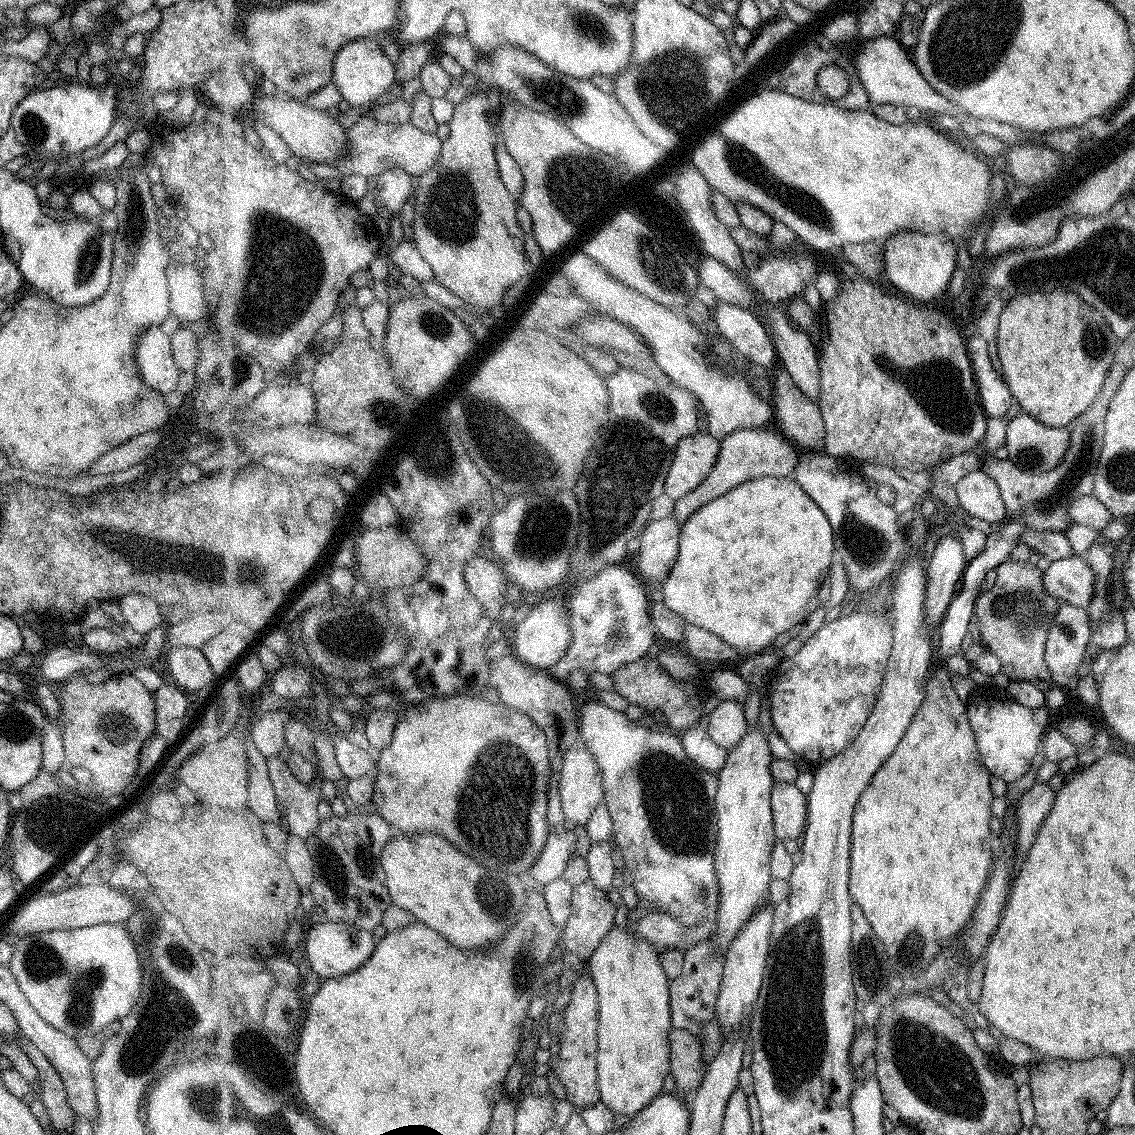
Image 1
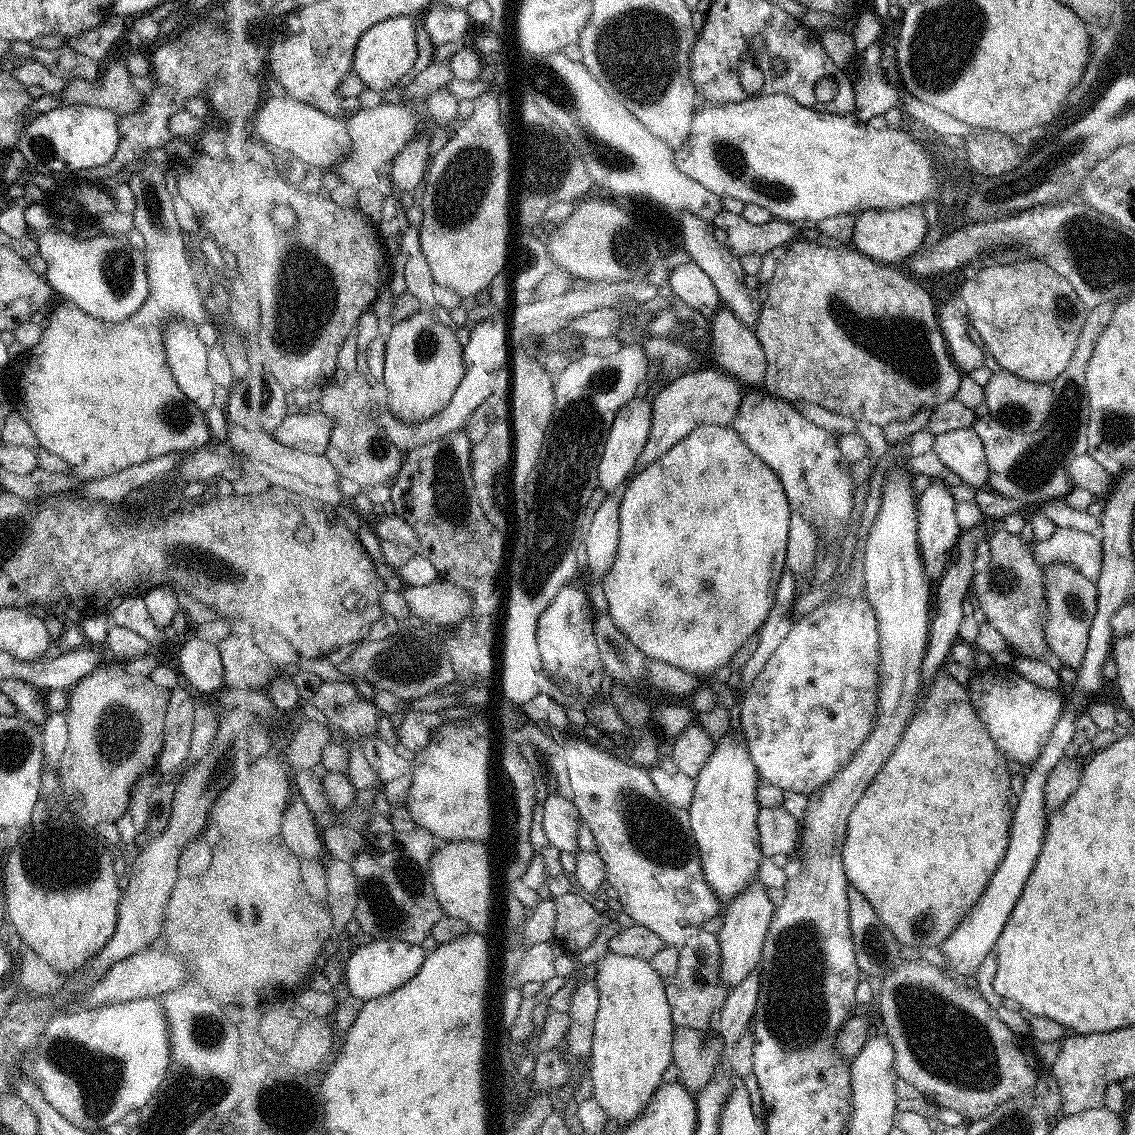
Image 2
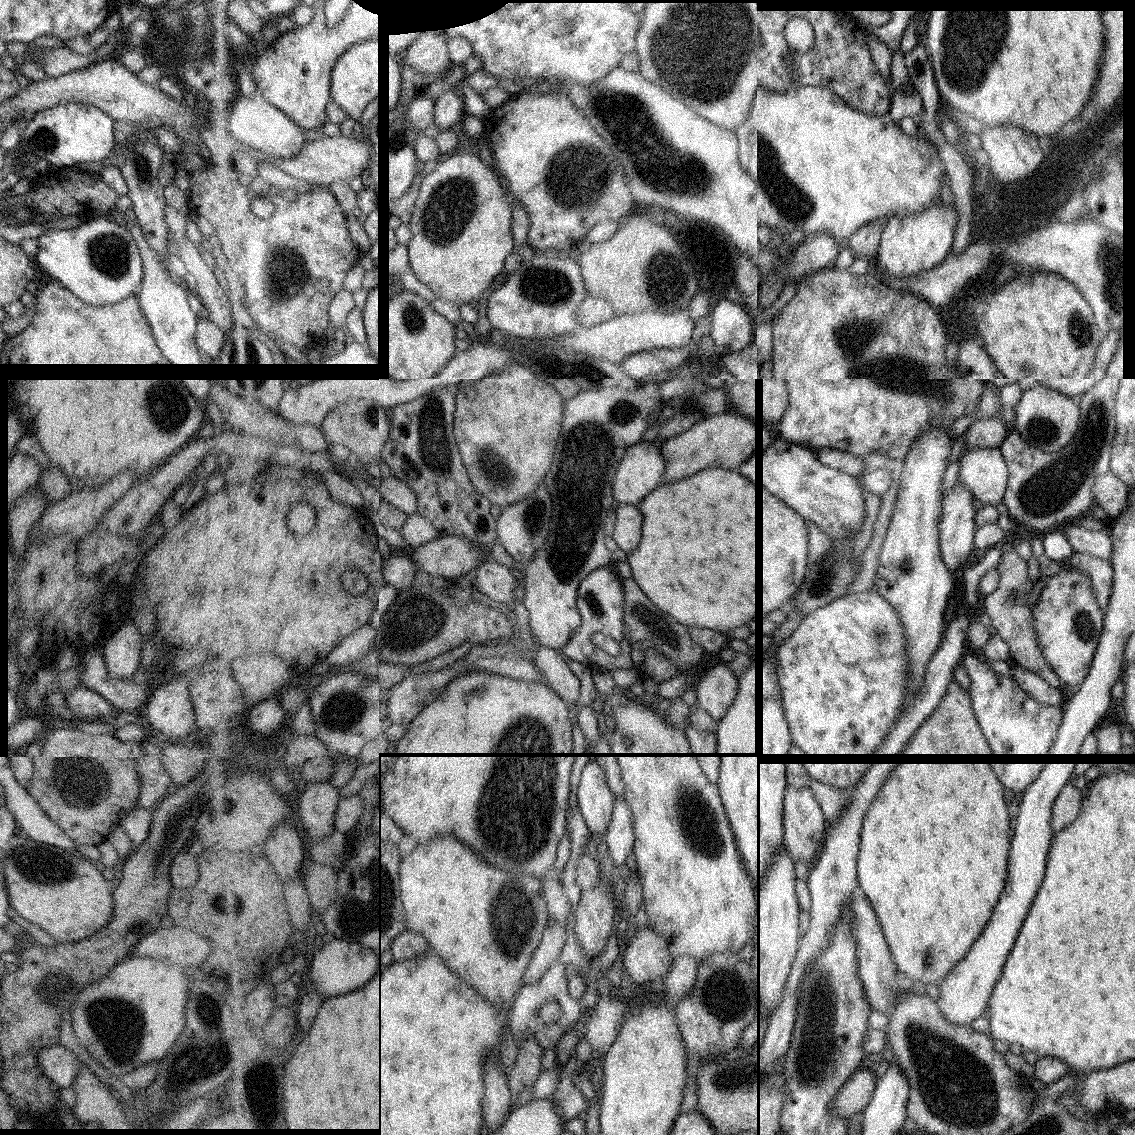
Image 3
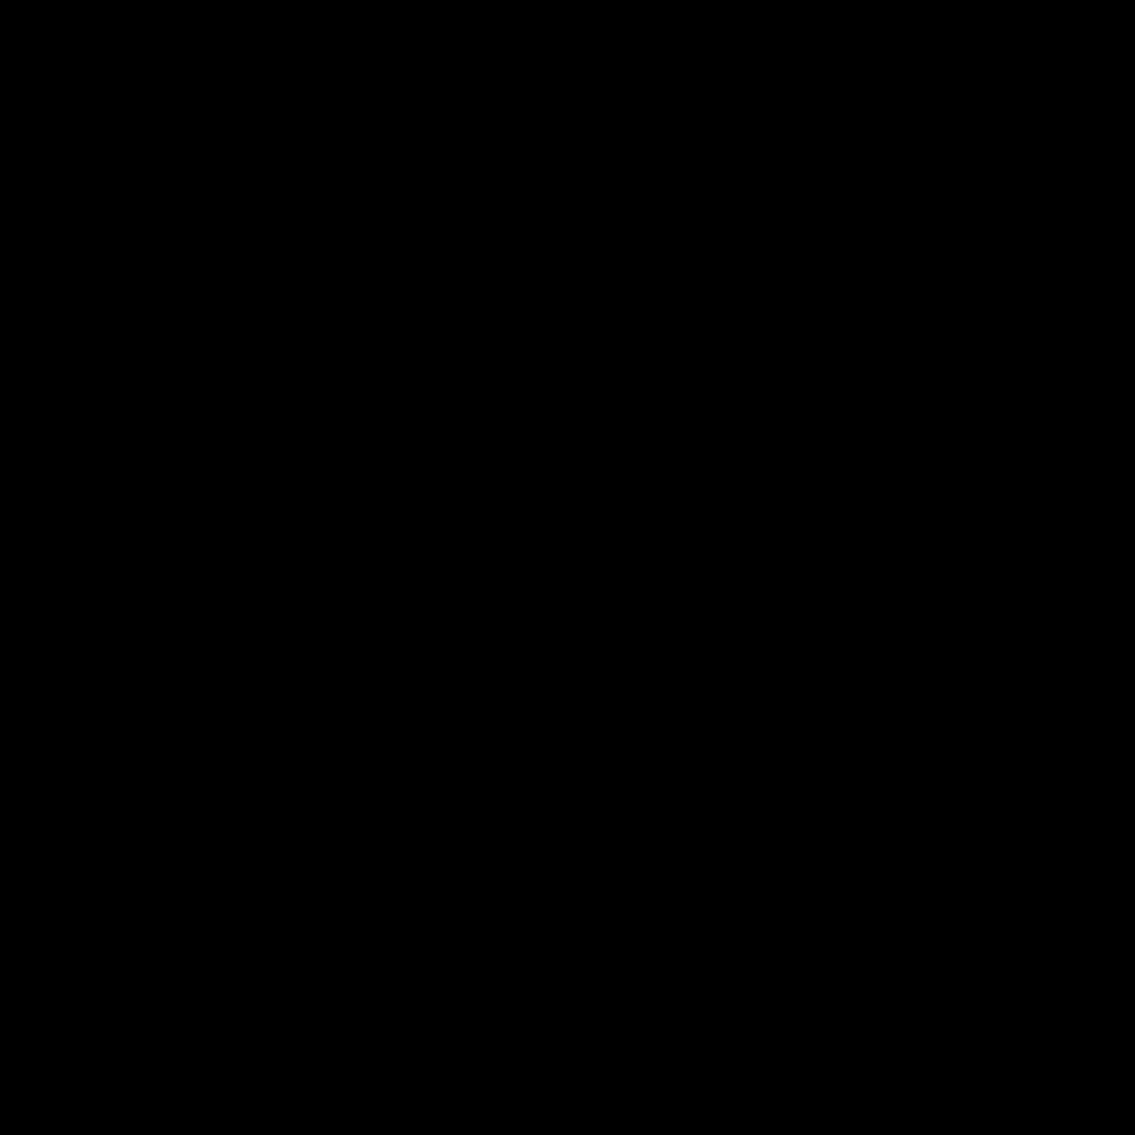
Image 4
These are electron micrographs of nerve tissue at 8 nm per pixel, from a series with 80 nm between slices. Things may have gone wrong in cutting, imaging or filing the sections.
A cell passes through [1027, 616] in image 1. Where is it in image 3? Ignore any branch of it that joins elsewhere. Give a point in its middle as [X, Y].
[1007, 606]

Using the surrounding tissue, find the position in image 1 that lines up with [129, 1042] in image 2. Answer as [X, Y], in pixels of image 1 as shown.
[111, 953]

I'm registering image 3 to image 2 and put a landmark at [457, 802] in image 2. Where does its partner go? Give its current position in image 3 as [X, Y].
[442, 782]

